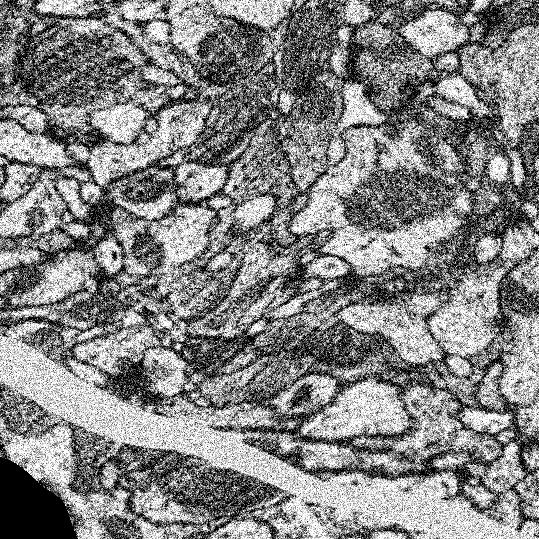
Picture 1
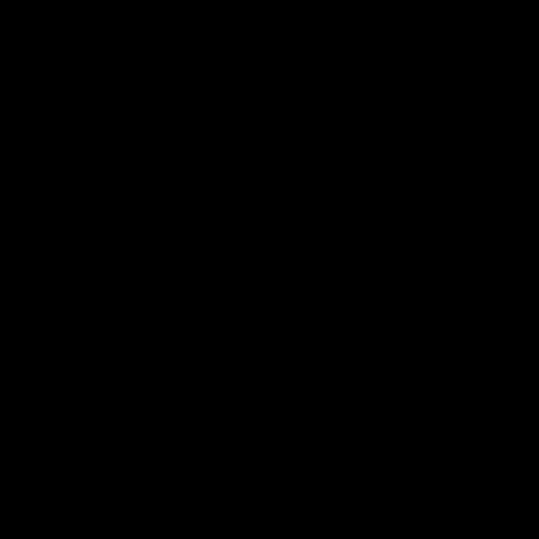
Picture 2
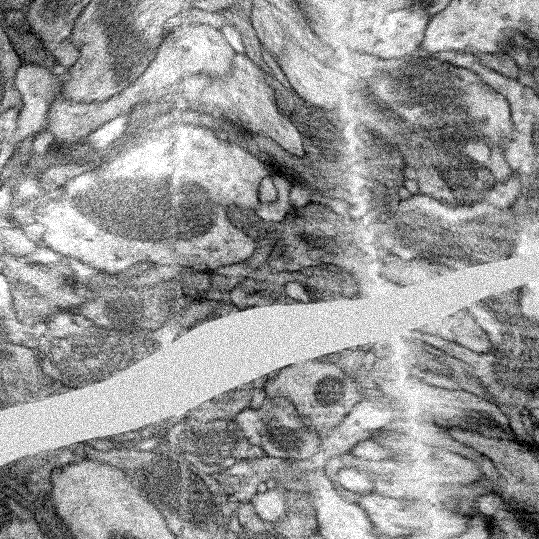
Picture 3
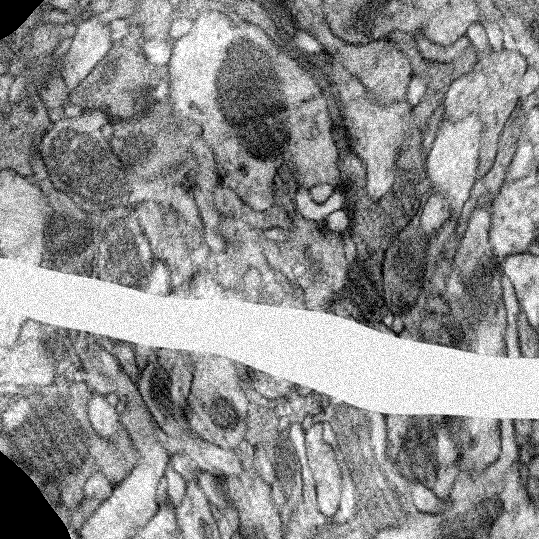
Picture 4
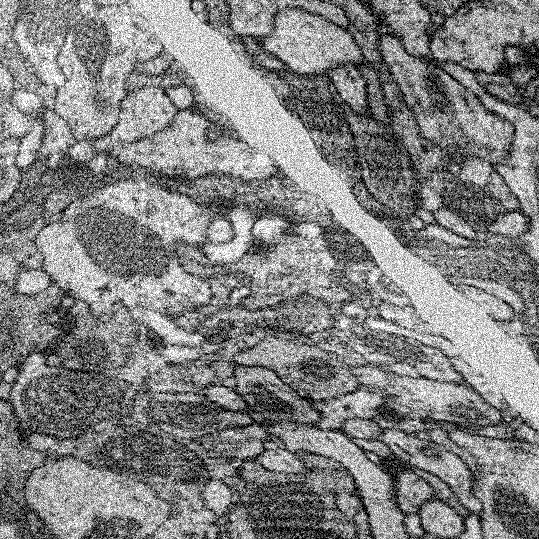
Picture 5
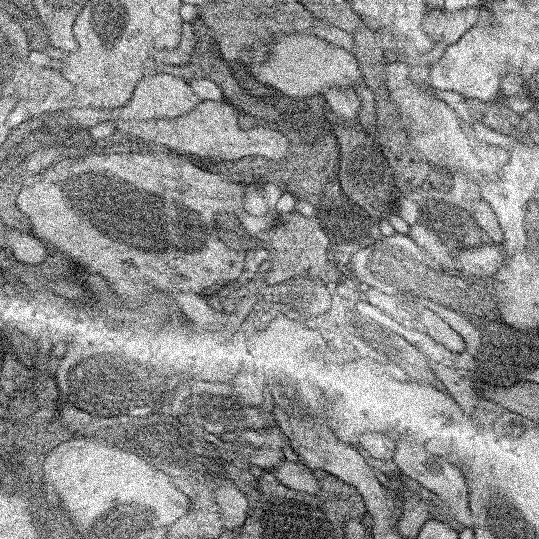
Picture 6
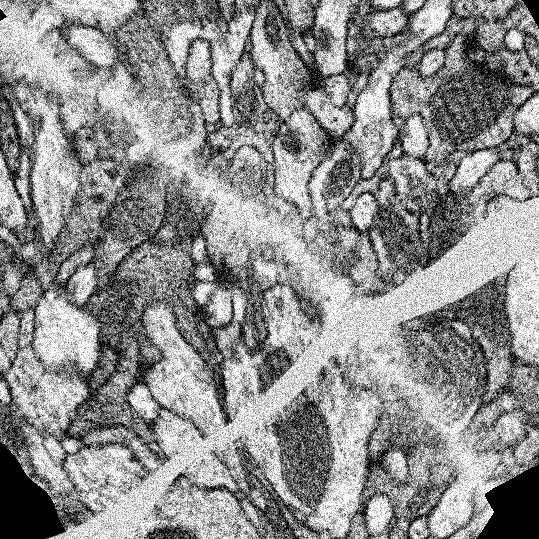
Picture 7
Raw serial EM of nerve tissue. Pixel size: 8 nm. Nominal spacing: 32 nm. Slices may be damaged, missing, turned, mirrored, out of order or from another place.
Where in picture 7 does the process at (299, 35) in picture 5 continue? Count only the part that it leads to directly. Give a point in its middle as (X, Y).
(65, 338)

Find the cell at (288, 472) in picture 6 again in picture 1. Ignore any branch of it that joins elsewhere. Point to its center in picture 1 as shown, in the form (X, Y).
(117, 124)

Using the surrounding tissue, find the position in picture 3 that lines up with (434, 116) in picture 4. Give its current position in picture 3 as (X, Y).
(263, 54)

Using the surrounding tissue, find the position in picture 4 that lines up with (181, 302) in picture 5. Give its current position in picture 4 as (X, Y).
(241, 184)

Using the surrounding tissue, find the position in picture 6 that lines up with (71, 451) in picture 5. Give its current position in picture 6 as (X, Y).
(103, 429)

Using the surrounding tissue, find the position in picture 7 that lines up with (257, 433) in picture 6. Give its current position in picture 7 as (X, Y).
(395, 182)

